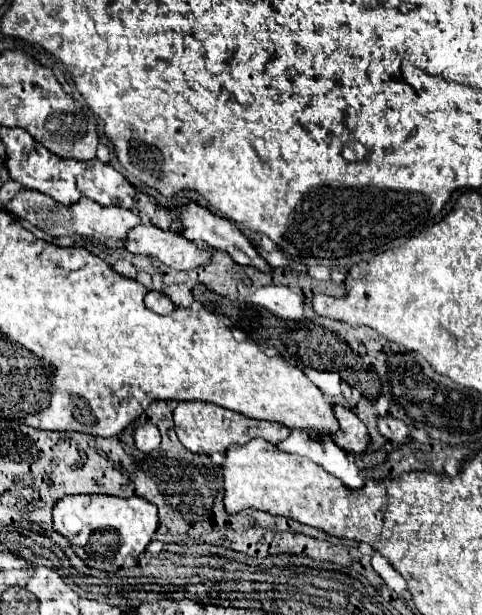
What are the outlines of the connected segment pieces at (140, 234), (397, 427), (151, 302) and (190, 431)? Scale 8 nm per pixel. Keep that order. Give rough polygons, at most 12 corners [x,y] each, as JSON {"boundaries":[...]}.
{"boundaries":[[[152,223],[128,233],[130,253],[172,269],[212,261],[208,245]],[[378,417],[378,431],[388,441],[402,443],[408,427],[394,417]],[[148,291],[144,303],[158,315],[170,315],[176,303],[160,291]],[[180,401],[174,429],[188,451],[224,455],[262,437],[278,445],[286,425],[212,403]]]}

